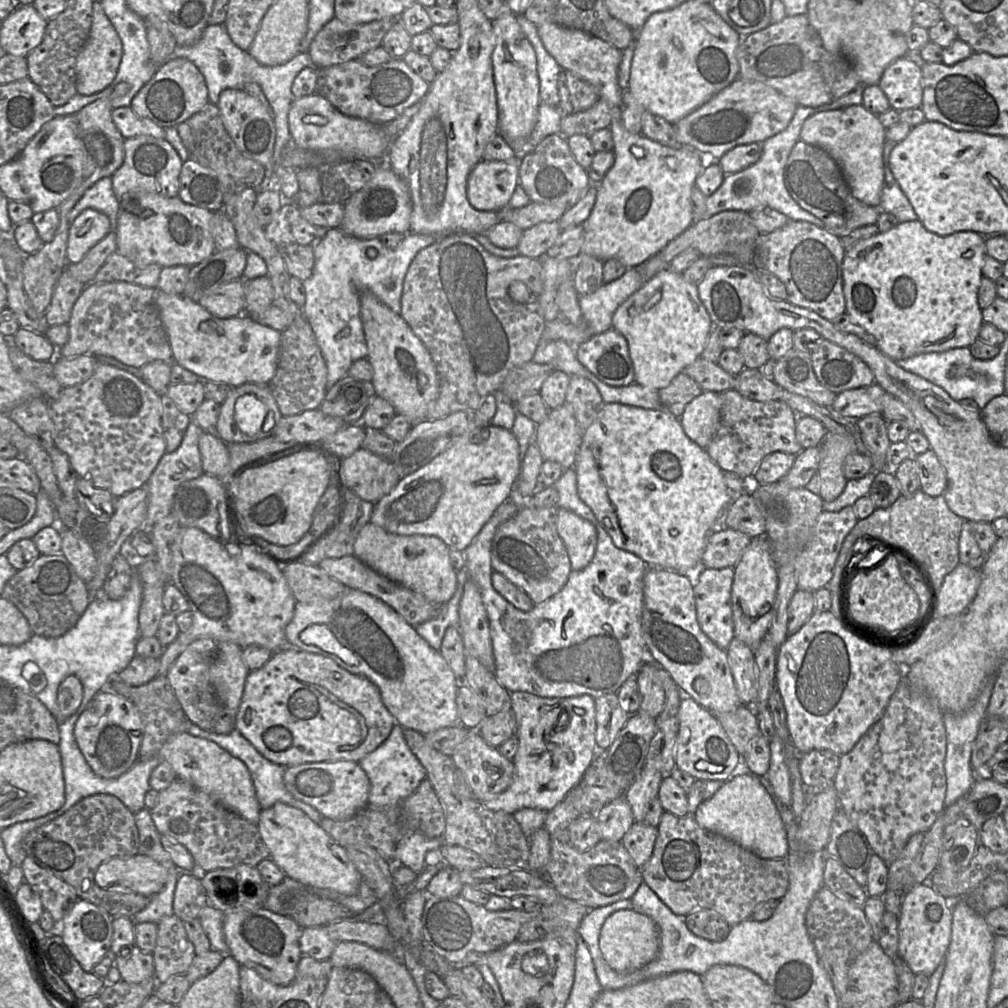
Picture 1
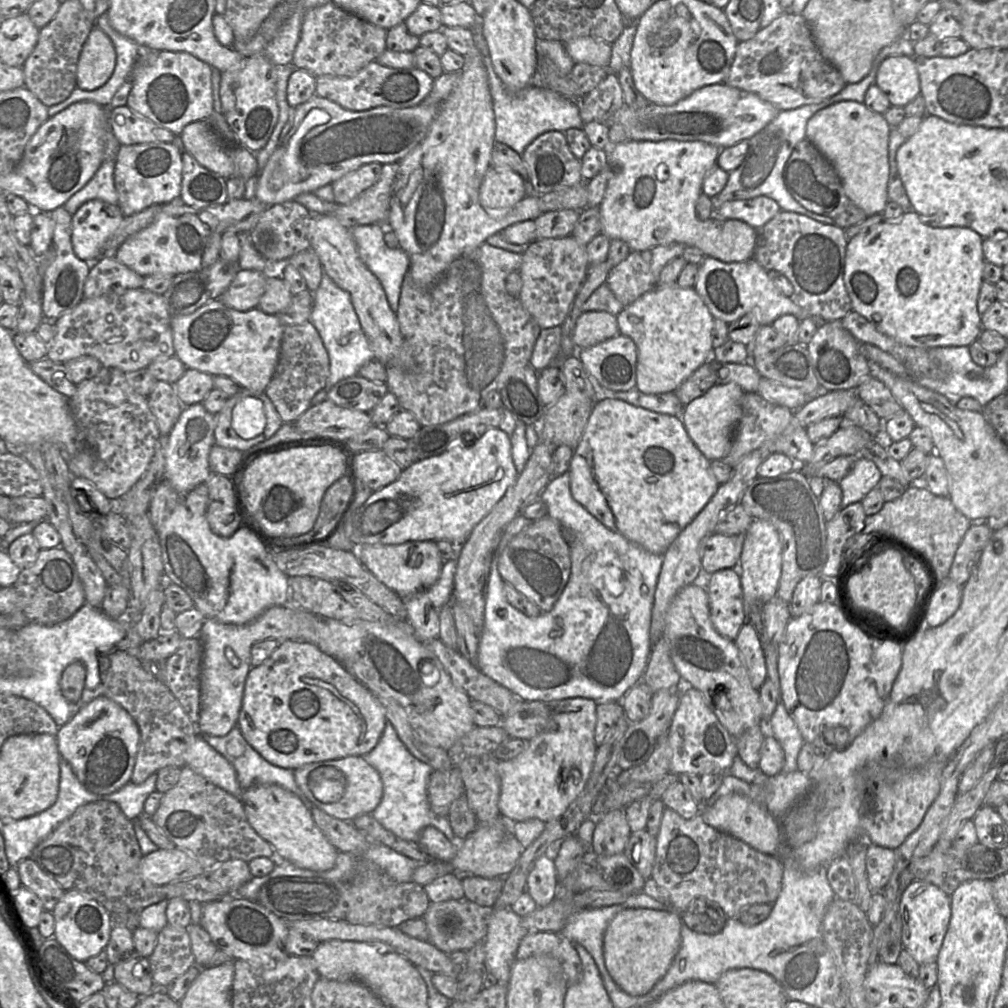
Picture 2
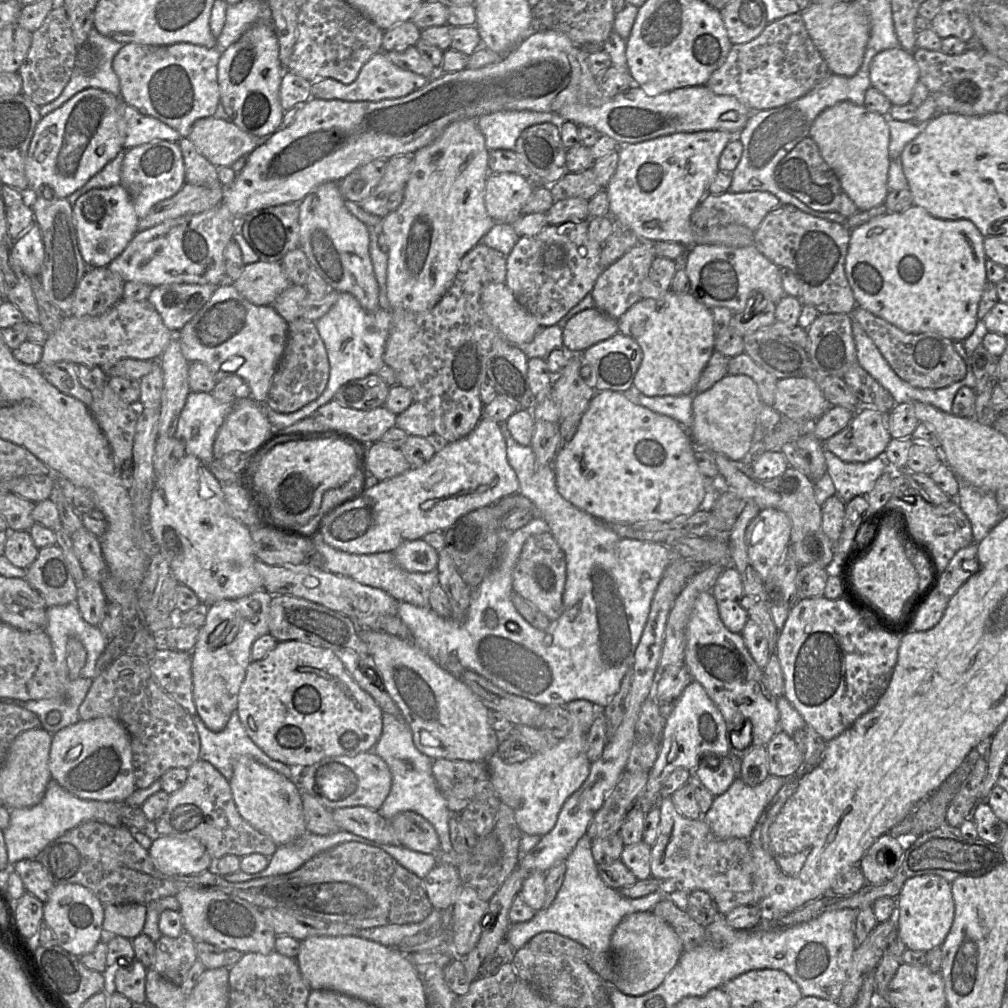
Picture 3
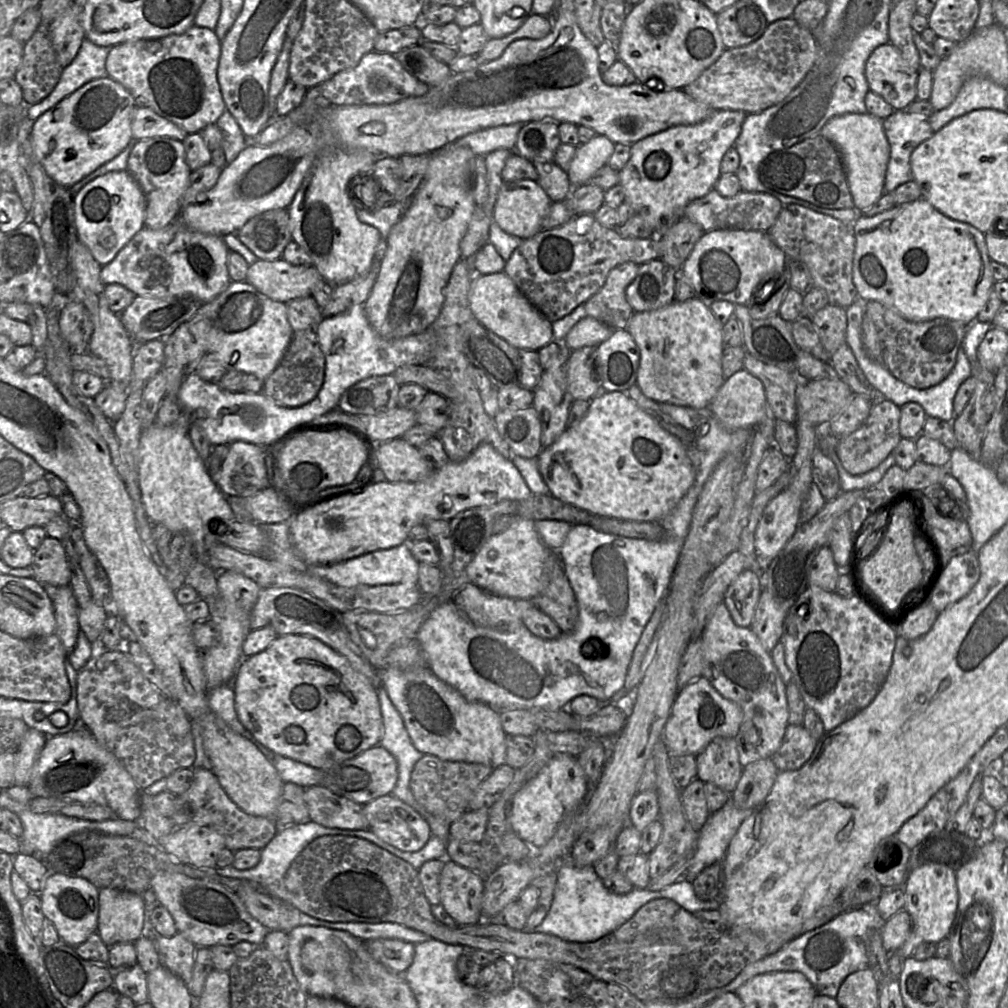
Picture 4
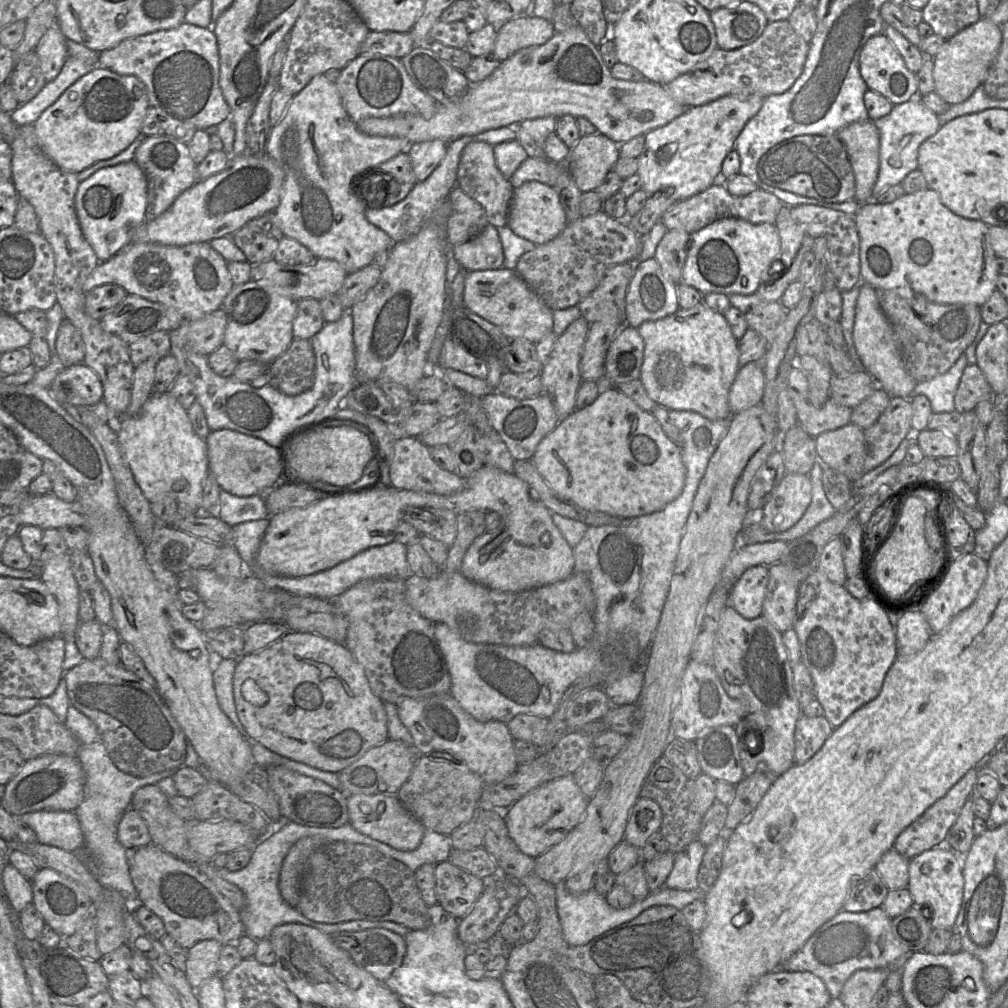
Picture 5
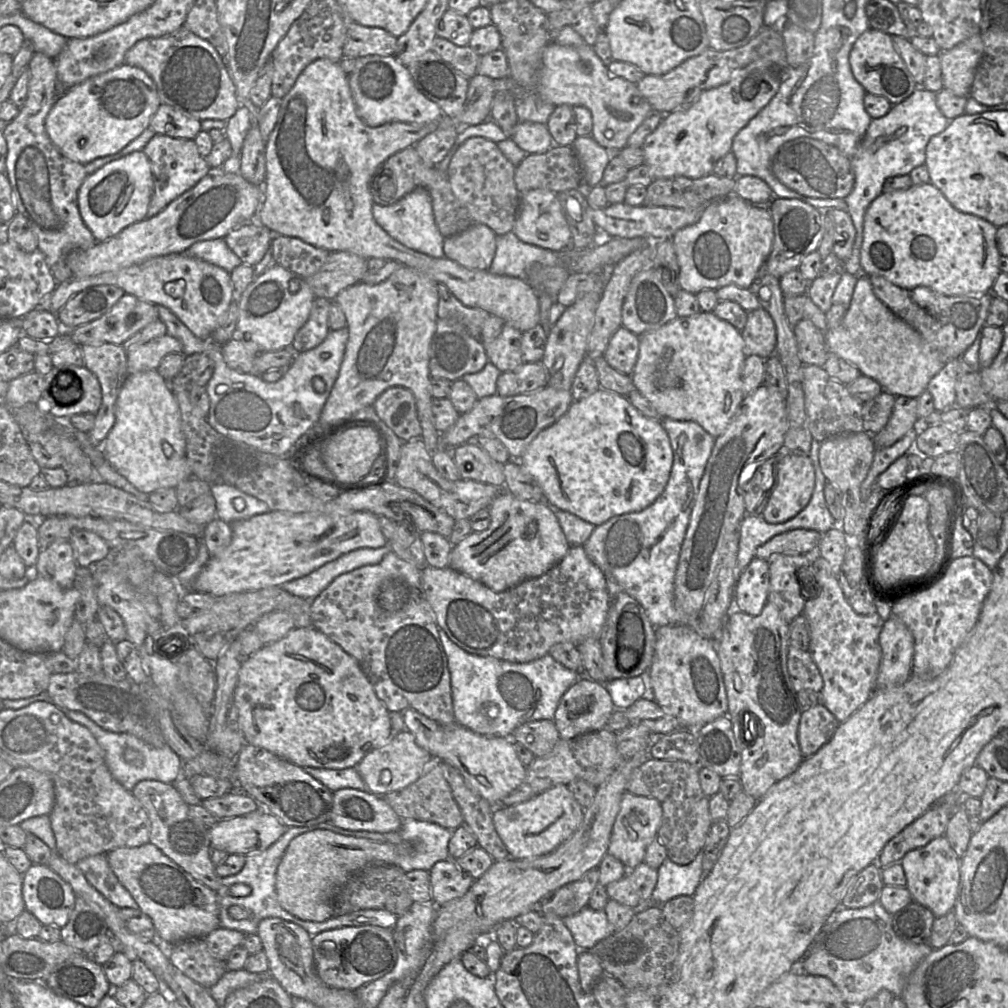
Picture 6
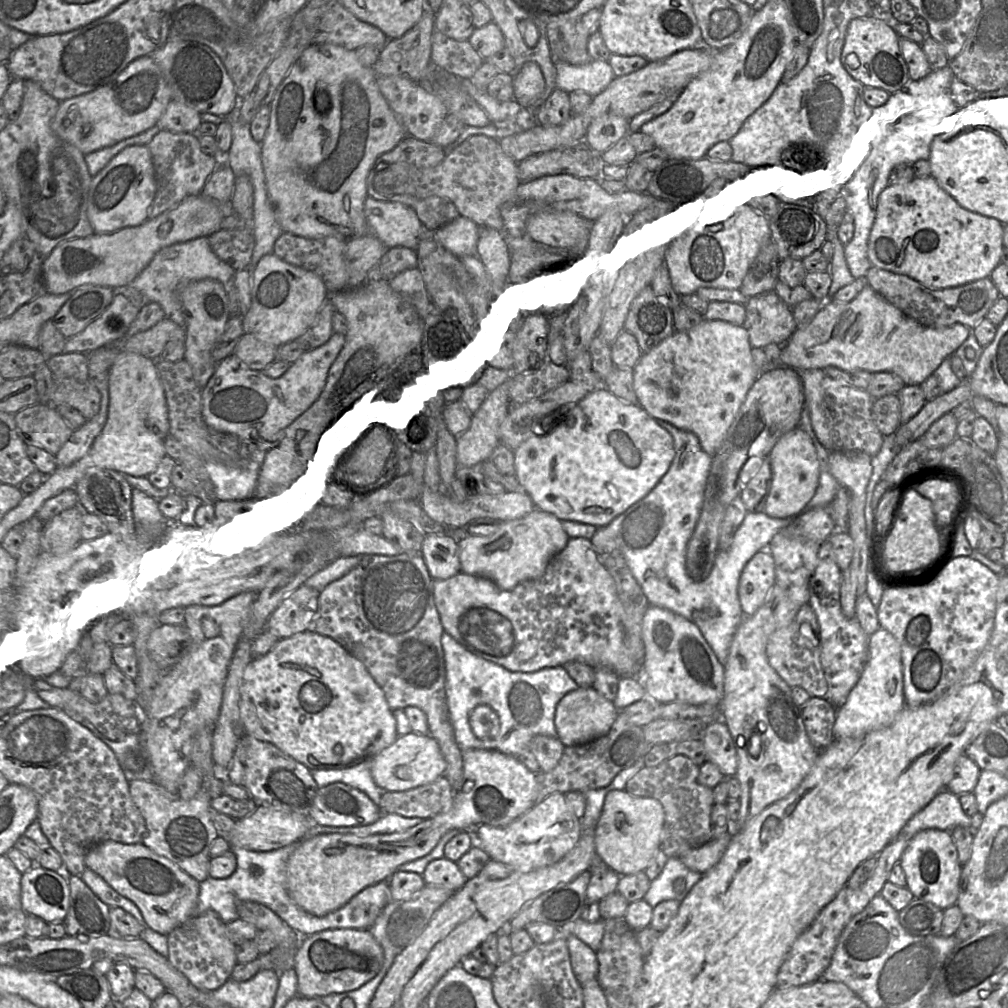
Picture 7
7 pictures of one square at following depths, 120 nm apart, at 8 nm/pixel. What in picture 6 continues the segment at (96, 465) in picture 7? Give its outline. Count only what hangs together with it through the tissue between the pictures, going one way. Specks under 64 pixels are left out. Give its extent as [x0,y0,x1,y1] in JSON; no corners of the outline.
[101,371,192,495]

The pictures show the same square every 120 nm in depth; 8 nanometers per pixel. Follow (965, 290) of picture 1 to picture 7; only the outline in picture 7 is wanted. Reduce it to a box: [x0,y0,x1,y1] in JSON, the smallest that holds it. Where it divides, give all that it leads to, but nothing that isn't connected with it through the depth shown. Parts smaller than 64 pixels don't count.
[868,175,1004,289]

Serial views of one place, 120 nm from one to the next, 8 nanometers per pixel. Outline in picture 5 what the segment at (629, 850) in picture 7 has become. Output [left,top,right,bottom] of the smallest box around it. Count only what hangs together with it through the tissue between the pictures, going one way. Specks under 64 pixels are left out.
[623,797,662,849]

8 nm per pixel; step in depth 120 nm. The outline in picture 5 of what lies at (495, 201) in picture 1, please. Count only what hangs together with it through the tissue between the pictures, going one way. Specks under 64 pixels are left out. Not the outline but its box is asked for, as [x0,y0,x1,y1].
[507,181,568,245]

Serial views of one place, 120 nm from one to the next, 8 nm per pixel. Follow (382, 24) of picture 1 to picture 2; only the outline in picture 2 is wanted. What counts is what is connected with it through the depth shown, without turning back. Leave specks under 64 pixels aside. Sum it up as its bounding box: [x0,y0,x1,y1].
[291,1,387,77]

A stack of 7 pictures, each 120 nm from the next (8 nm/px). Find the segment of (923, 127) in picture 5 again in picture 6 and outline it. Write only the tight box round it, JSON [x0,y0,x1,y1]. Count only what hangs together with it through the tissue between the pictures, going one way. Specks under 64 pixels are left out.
[843,86,950,279]

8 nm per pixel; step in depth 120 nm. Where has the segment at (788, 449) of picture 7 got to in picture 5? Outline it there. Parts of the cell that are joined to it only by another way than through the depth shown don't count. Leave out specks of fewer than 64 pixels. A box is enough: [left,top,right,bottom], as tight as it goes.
[752,473,812,533]

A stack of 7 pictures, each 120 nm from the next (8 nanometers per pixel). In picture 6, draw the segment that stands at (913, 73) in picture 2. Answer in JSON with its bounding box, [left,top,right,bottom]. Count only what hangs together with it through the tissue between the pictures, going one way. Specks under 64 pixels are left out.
[849,27,918,105]

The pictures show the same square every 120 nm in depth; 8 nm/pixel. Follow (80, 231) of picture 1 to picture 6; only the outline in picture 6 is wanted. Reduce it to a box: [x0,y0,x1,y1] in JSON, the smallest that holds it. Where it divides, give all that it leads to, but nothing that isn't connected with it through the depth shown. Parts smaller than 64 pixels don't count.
[78,150,154,242]

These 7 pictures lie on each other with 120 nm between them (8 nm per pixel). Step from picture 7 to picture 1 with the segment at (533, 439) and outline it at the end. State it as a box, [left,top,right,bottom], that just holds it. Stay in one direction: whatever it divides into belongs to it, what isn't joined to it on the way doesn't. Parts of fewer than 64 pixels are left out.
[573,403,733,579]

